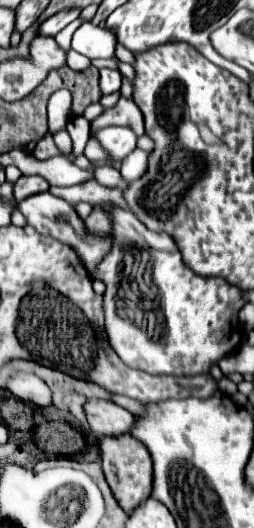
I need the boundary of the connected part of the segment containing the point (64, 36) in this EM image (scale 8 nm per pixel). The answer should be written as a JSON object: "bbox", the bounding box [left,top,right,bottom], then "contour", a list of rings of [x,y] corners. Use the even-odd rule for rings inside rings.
{"bbox":[54,19,80,51],"contour":[[[76,19],[74,23],[70,23],[68,27],[64,27],[64,31],[60,31],[54,39],[56,43],[60,43],[60,47],[64,47],[64,51],[70,51],[70,41],[72,41],[72,33],[80,27],[80,19]]]}

